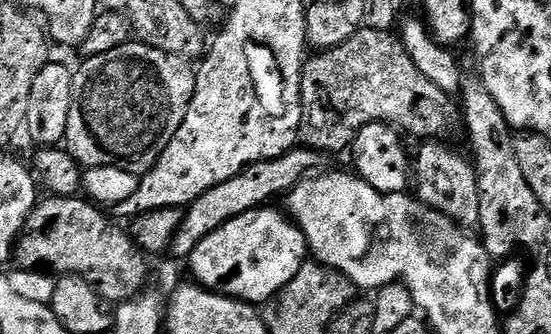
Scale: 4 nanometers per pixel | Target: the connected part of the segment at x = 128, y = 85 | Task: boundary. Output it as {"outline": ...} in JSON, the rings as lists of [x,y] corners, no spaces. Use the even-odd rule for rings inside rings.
{"outline":[[[143,41],[123,43],[101,55],[87,56],[83,62],[84,64],[70,76],[72,85],[70,89],[70,117],[66,117],[66,133],[64,134],[64,143],[68,154],[84,169],[90,167],[113,167],[143,177],[156,164],[158,157],[166,149],[166,145],[170,145],[174,133],[178,133],[178,129],[186,117],[188,106],[194,97],[194,89],[196,88],[196,71],[193,64],[187,59],[180,58],[179,55],[171,55],[157,47],[150,47]]]}

